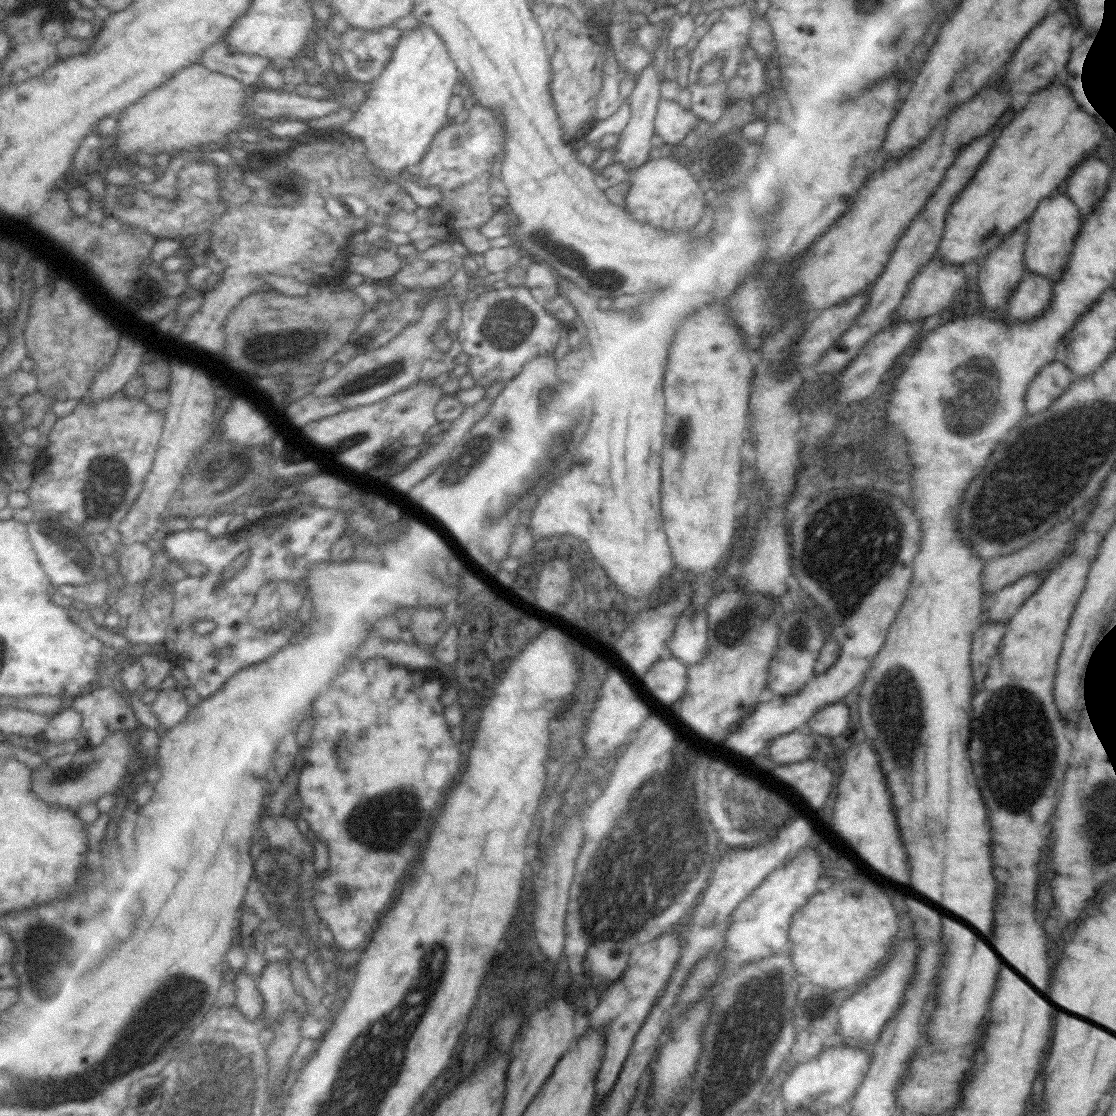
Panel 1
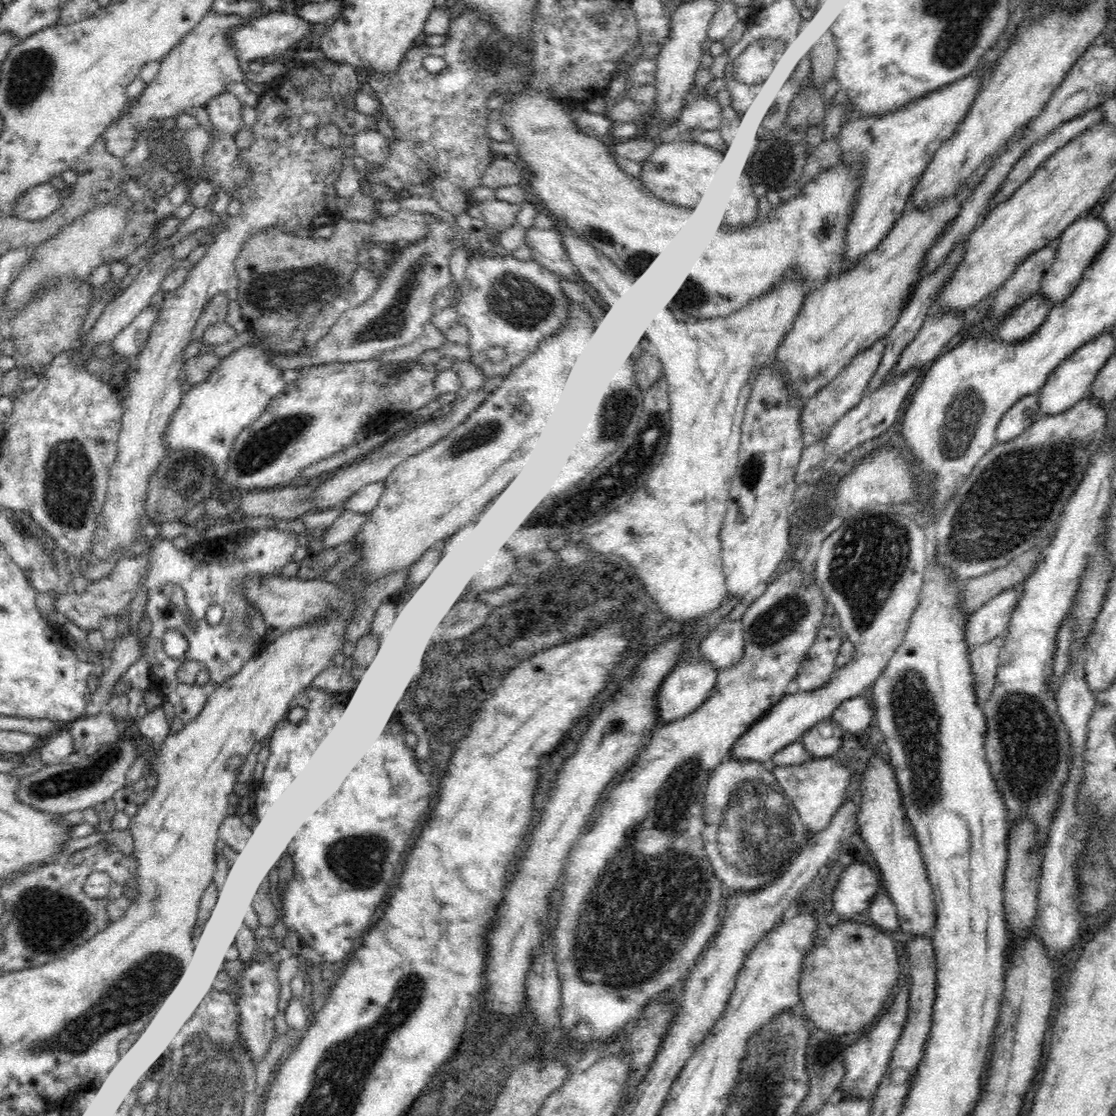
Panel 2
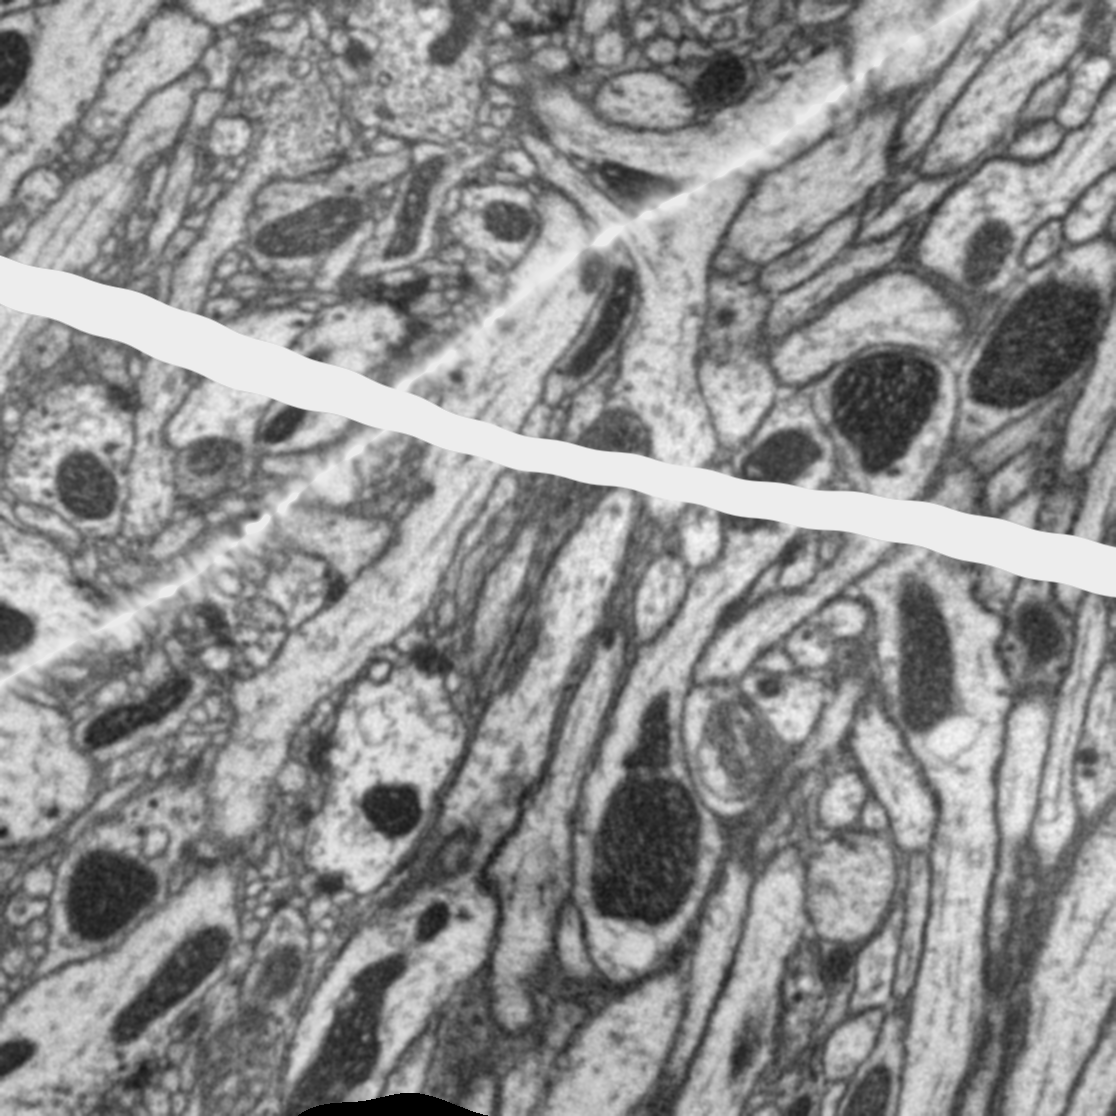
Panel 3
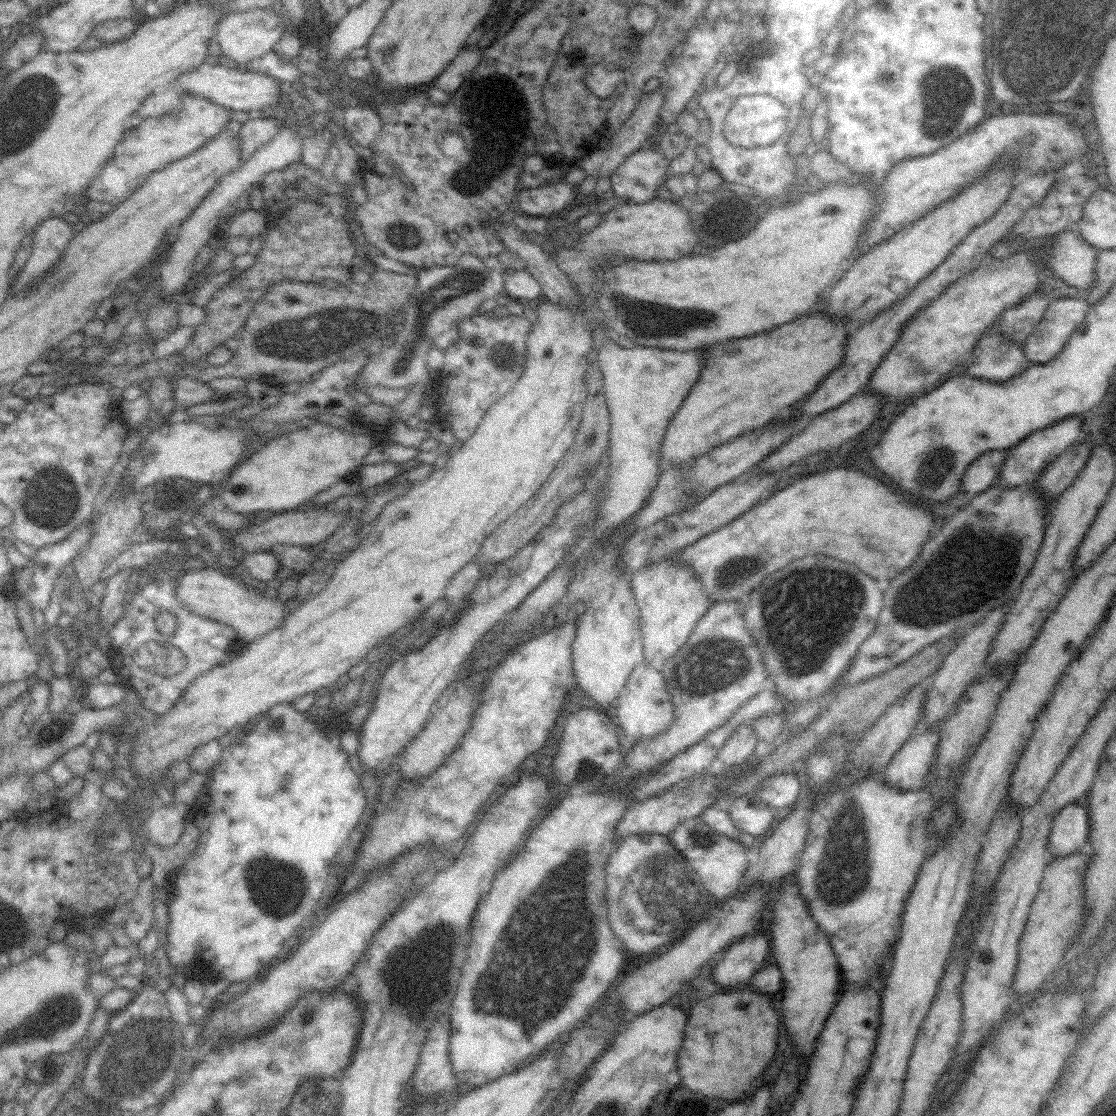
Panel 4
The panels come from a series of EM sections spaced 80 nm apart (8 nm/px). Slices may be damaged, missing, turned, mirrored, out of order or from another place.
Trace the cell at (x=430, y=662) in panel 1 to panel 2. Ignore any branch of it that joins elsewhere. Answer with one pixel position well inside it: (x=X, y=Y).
(x=333, y=679)

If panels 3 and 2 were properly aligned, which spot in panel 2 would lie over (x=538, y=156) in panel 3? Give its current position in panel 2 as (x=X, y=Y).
(x=558, y=233)

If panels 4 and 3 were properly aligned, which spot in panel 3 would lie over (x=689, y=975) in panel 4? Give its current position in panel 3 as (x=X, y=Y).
(x=789, y=833)

